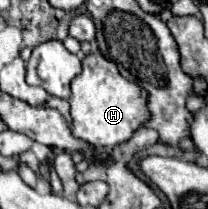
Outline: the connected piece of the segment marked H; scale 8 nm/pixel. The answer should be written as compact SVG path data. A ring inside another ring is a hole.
M96 48L82 58L82 72L72 80L70 114L72 132L76 138L90 142L96 148L114 148L128 142L132 134L148 120L148 92L138 84L126 80L114 60L102 56Z

